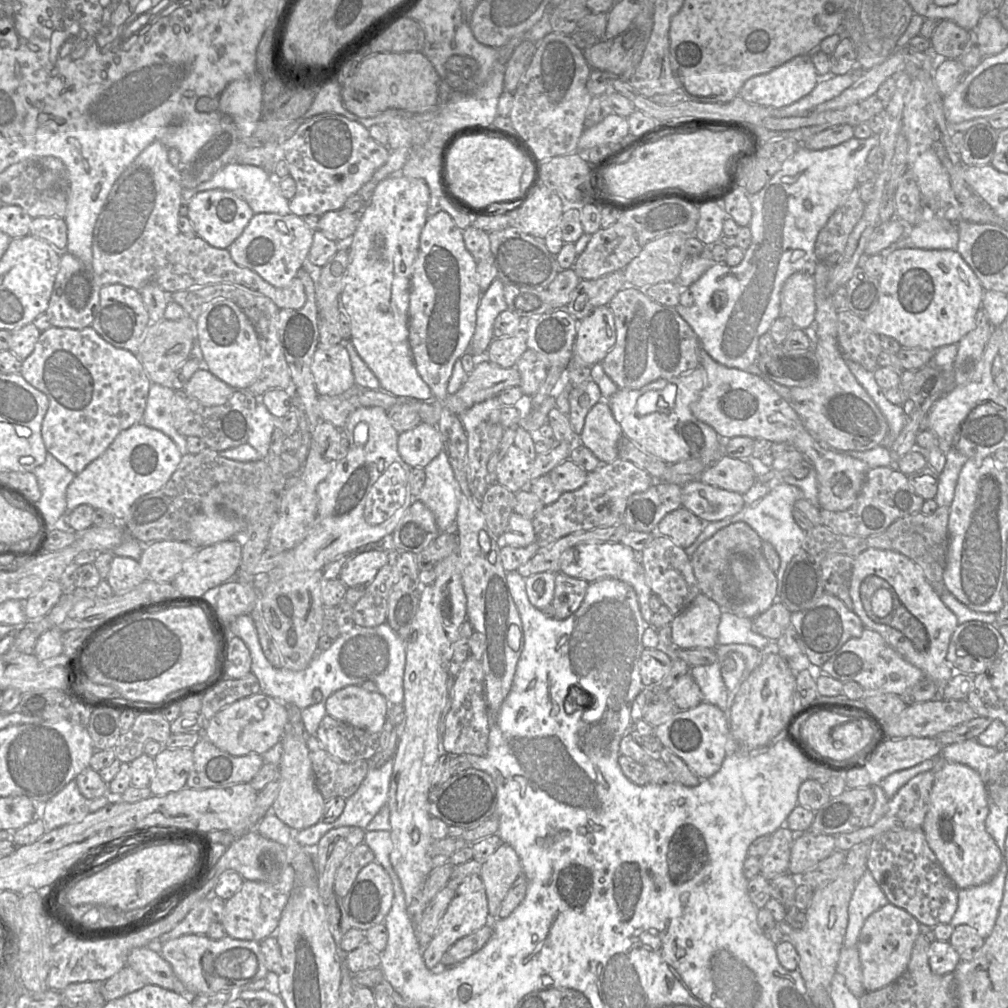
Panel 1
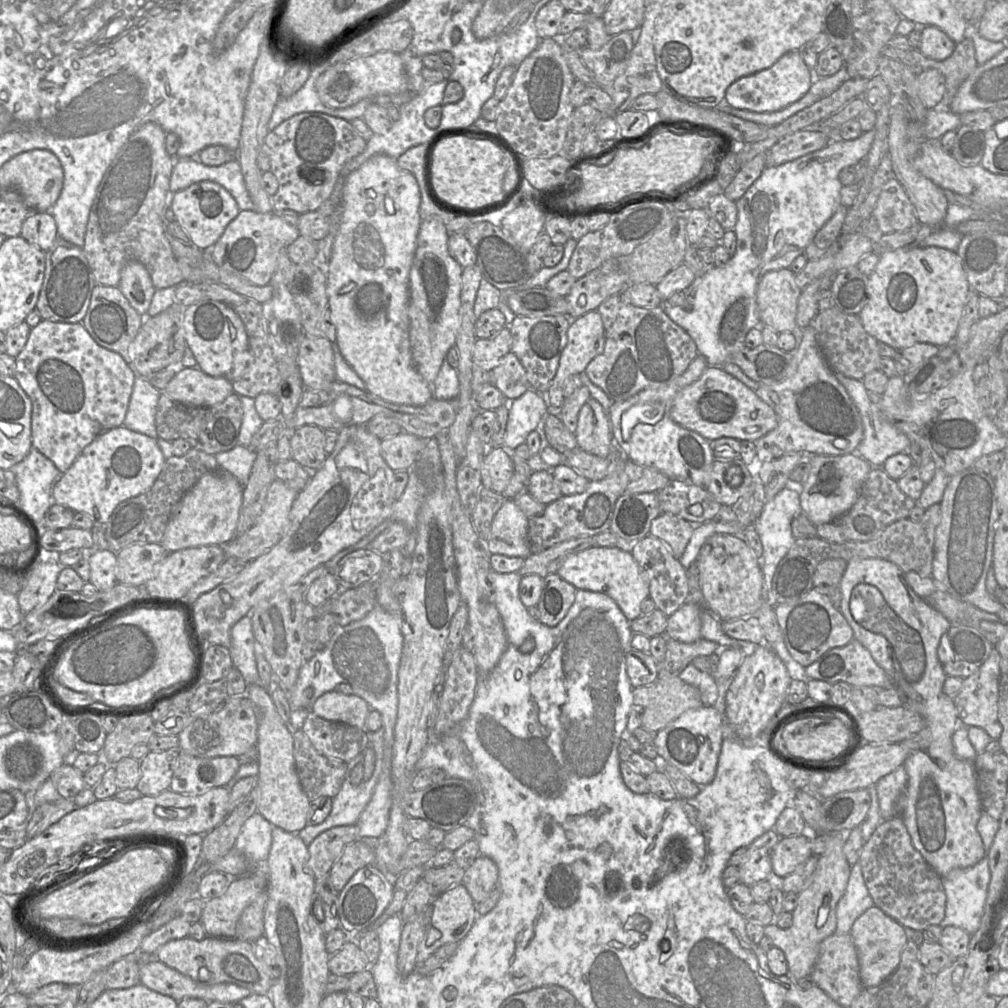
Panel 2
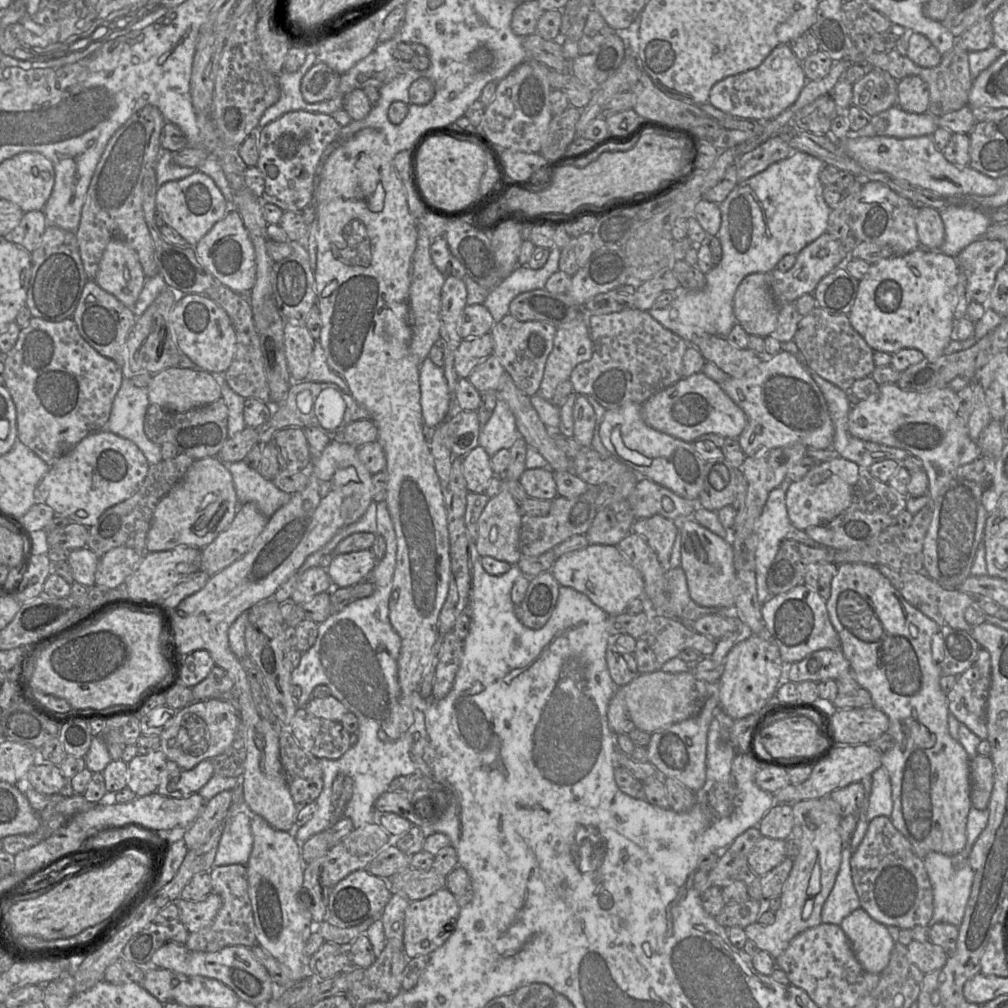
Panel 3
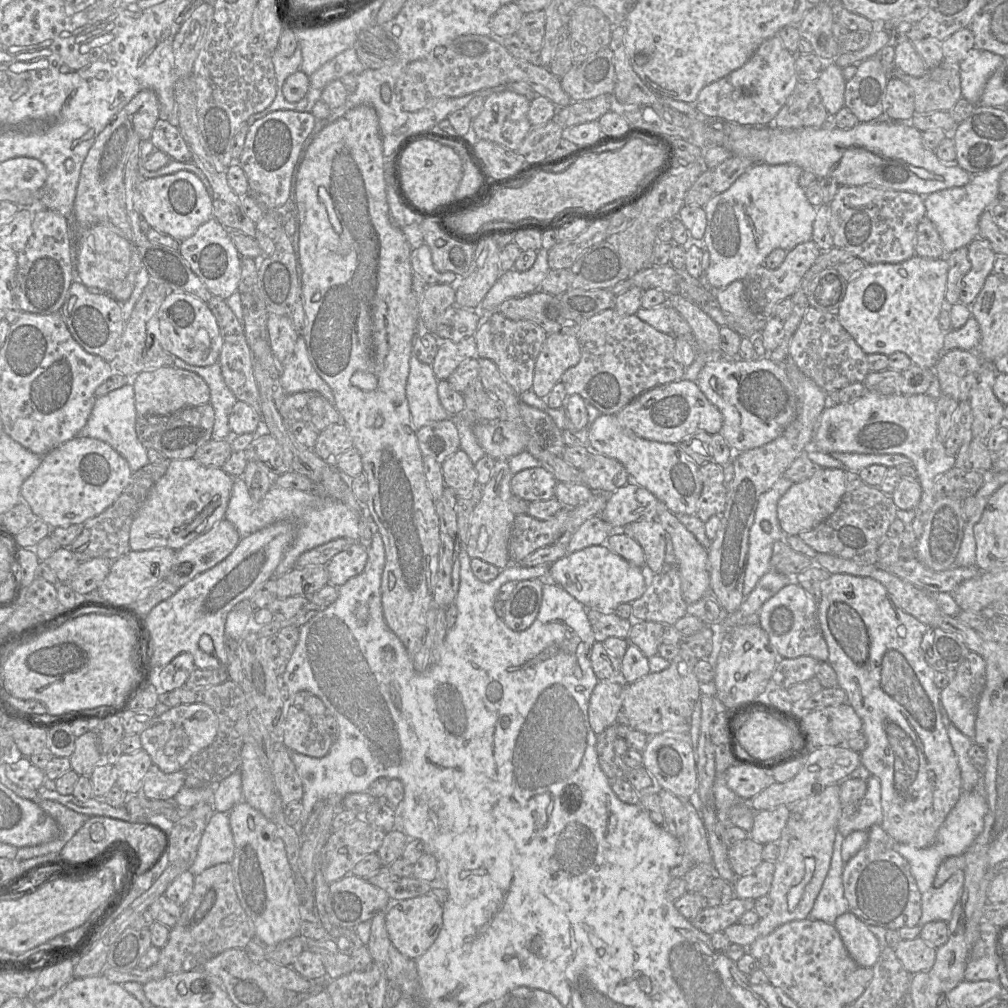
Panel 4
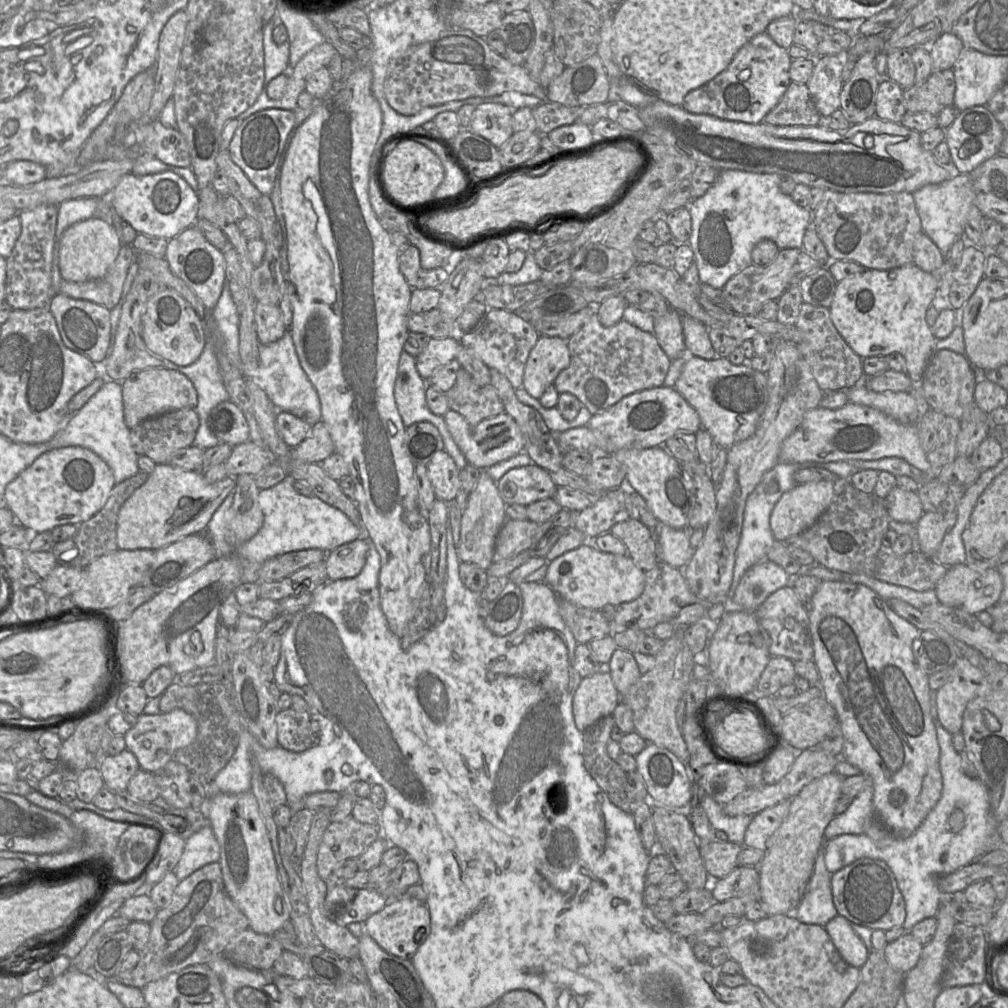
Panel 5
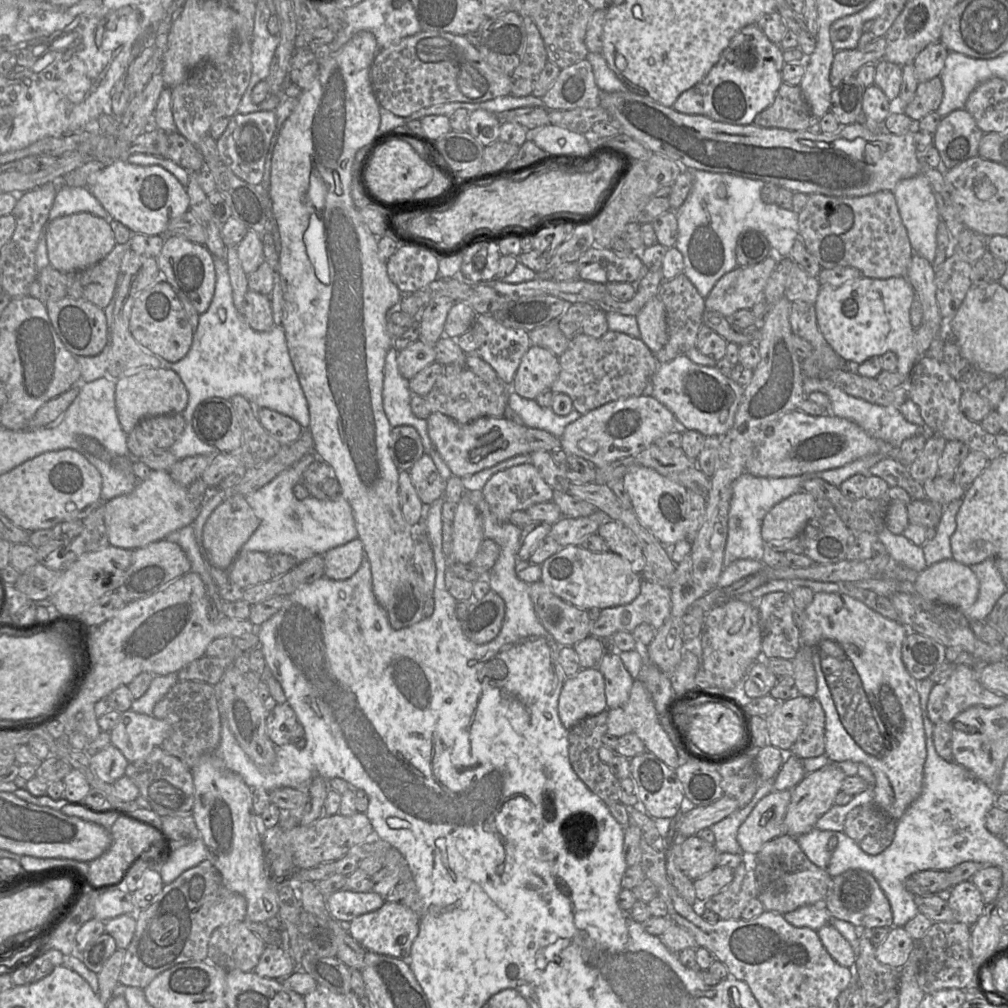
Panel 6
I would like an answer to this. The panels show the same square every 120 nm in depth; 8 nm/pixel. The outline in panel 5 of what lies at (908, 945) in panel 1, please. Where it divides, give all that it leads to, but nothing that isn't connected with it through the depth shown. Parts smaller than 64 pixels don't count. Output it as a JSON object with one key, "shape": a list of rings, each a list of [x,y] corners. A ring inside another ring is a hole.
{"shape":[[[837,915],[825,926],[841,957],[850,965],[861,968],[869,958],[869,951],[847,918]]]}

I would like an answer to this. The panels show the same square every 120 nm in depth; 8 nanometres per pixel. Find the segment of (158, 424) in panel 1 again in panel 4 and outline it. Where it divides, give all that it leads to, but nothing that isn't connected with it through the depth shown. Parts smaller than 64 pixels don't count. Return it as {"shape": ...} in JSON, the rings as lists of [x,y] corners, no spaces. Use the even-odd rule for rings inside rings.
{"shape":[[[126,384],[96,399],[87,423],[77,436],[106,442],[127,461],[133,473],[149,463],[147,449],[137,438],[135,430],[137,418],[134,388],[131,384]]]}

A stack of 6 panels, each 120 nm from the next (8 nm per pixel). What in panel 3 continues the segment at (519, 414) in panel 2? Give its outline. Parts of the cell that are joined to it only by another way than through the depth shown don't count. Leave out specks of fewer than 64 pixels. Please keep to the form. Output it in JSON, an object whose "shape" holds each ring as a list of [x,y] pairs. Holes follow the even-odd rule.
{"shape":[[[499,400],[490,419],[481,427],[478,445],[492,457],[501,449],[509,449],[519,437],[512,411],[506,402]]]}

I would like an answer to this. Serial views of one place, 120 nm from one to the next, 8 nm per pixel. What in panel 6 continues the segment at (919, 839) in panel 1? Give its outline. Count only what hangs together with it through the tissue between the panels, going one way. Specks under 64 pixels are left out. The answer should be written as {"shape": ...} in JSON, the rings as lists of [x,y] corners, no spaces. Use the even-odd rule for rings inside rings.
{"shape":[[[848,870],[833,877],[825,902],[832,917],[847,921],[858,928],[894,927],[889,900],[874,876],[864,870]]]}

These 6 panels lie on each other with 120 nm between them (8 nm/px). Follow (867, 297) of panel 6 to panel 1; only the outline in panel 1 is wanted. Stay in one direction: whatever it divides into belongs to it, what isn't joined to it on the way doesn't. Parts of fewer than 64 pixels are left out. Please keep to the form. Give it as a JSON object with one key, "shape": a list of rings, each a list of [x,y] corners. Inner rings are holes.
{"shape":[[[897,249],[891,252],[884,261],[883,272],[880,280],[880,297],[876,309],[863,317],[867,328],[877,335],[886,335],[899,342],[902,348],[923,348],[937,350],[942,346],[958,344],[958,342],[971,332],[976,326],[976,314],[982,308],[984,292],[986,291],[977,275],[956,250],[925,250],[925,249]]]}

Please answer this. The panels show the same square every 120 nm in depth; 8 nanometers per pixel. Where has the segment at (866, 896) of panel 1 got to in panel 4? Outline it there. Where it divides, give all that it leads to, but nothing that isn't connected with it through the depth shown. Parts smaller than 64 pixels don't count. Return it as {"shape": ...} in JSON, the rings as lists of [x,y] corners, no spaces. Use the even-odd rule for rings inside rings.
{"shape":[[[837,831],[830,868],[809,914],[810,920],[822,920],[833,924],[837,917],[849,911],[842,882],[845,863],[841,857],[841,848],[844,839],[845,837]]]}

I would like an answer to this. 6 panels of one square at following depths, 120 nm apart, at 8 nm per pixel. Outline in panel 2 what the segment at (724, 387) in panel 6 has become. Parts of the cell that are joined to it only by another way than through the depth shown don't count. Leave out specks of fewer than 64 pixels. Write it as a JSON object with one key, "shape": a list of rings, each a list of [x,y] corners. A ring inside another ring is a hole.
{"shape":[[[811,324],[804,328],[801,342],[795,351],[798,368],[792,376],[764,384],[755,390],[757,396],[773,408],[778,418],[778,424],[773,430],[754,441],[756,456],[766,462],[795,452],[855,454],[864,434],[860,412],[820,353]]]}

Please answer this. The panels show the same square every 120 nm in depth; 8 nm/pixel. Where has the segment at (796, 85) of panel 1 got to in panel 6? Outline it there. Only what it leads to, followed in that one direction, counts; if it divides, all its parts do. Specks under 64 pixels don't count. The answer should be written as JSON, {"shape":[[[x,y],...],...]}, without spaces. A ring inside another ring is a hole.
{"shape":[[[756,23],[741,28],[723,50],[718,62],[693,87],[679,95],[673,108],[685,114],[698,114],[713,120],[746,125],[775,100],[783,83],[783,50],[771,42]]]}

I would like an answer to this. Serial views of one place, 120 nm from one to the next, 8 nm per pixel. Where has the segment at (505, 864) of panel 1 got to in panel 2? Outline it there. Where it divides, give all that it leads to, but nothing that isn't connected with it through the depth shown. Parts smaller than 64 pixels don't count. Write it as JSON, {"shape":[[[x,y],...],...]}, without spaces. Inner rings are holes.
{"shape":[[[479,856],[468,868],[465,869],[461,884],[468,890],[475,901],[485,901],[491,892],[498,888],[499,870],[493,859]]]}

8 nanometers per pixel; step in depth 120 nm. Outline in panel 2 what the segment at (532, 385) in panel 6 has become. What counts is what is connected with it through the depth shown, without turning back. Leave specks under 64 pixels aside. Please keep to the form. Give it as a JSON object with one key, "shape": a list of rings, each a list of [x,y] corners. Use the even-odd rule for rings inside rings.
{"shape":[[[597,310],[571,319],[566,346],[561,353],[556,374],[547,389],[553,411],[558,411],[565,400],[563,389],[568,377],[583,373],[590,361],[603,352],[604,346],[605,330]]]}

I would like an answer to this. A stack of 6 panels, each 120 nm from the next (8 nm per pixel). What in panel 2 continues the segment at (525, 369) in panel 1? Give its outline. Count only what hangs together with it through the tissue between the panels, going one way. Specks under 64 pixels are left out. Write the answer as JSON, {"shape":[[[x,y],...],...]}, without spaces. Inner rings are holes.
{"shape":[[[512,352],[506,354],[501,363],[490,371],[490,383],[498,388],[507,400],[514,400],[530,389],[526,371]]]}

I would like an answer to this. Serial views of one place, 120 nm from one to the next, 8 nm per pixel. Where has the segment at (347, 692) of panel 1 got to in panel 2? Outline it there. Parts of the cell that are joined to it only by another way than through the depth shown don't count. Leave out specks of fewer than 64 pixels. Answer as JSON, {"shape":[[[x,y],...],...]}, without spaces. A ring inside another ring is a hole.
{"shape":[[[330,691],[320,696],[311,706],[311,712],[325,720],[366,730],[369,704],[359,696]]]}

